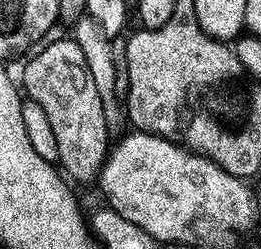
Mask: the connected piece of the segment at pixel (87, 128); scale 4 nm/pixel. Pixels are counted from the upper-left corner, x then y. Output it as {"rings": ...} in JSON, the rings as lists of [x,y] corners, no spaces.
{"rings":[[[65,36],[50,46],[44,46],[42,45],[42,50],[38,49],[32,55],[34,58],[26,64],[25,71],[21,78],[19,77],[20,85],[28,101],[39,104],[39,108],[47,112],[47,120],[51,123],[55,140],[59,143],[57,162],[60,169],[74,183],[96,183],[101,177],[101,169],[105,167],[105,159],[111,149],[111,126],[105,121],[103,104],[99,100],[98,90],[95,89],[95,80],[91,80],[91,72],[87,72],[83,51],[72,37]]]}

